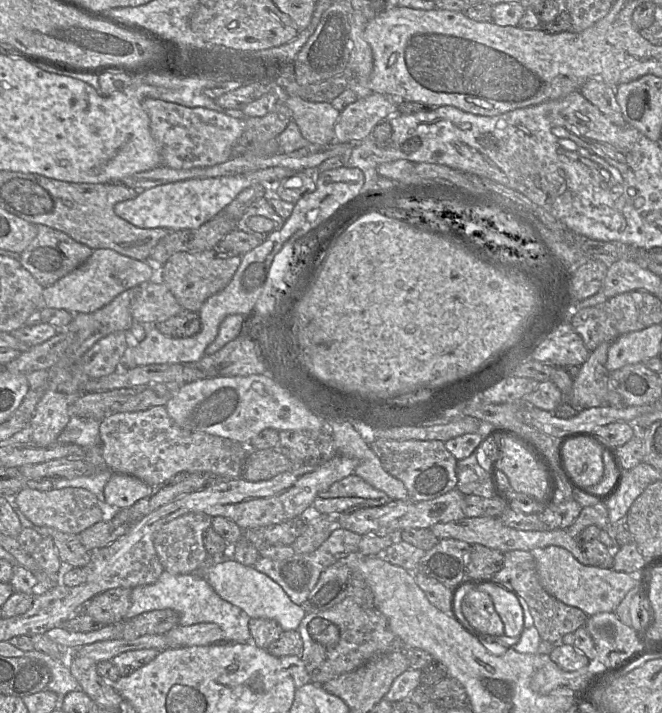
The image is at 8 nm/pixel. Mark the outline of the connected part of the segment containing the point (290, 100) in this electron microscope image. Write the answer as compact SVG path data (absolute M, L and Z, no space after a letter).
M297 95L288 96L285 104L302 136L312 144L334 141L334 127L340 112L329 102L311 102Z

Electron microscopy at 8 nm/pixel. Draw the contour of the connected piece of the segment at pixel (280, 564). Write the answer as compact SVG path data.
M336 526L328 538L314 552L310 554L295 553L293 556L283 560L260 557L254 568L278 583L293 603L302 606L316 586L324 569L340 559L359 553L361 537L355 532Z

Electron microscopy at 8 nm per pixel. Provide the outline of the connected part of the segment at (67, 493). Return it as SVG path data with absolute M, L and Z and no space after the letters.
M26 486L17 494L17 503L18 509L35 526L53 528L67 534L79 535L98 522L110 519L103 513L97 497L84 488L39 491Z

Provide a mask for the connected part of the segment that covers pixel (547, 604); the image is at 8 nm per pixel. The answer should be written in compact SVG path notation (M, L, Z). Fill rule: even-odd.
M513 550L504 553L504 566L491 578L490 583L497 583L508 590L514 591L528 604L534 626L542 640L559 643L564 635L574 633L578 628L585 627L588 616L580 609L564 604L544 590L538 580L535 559L531 552Z

